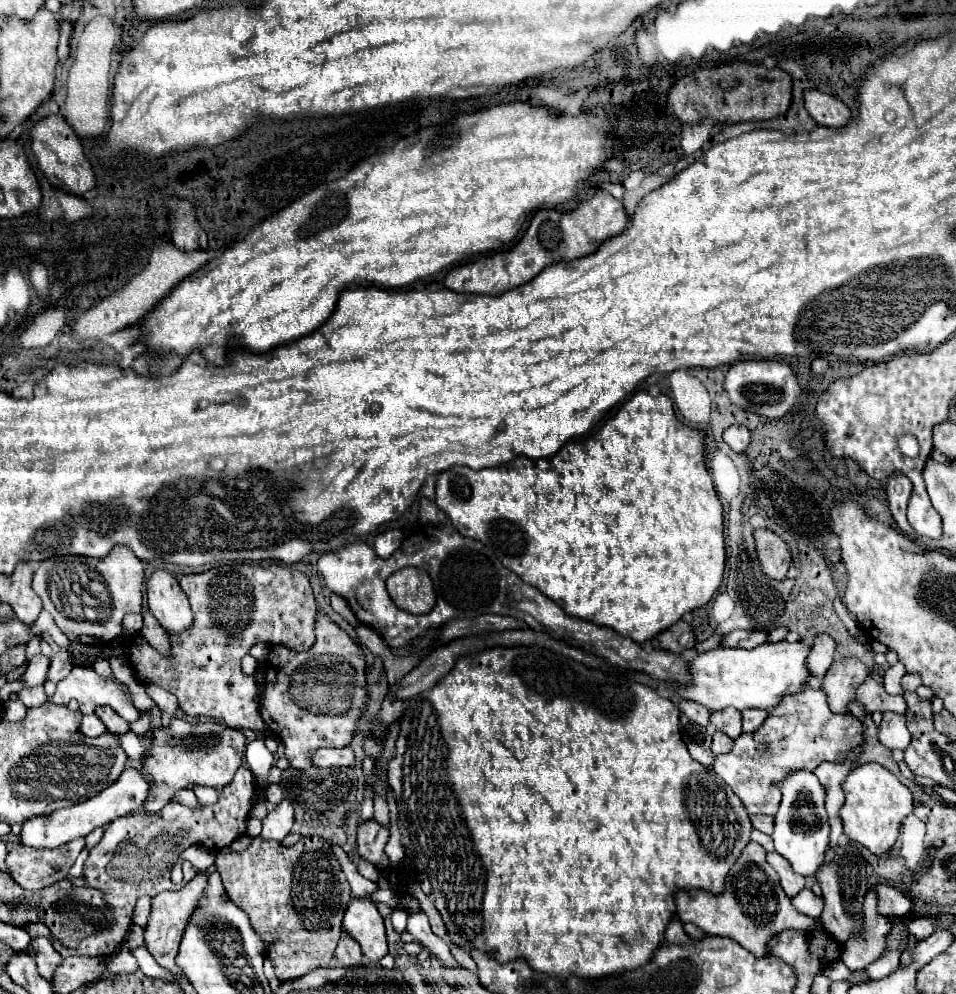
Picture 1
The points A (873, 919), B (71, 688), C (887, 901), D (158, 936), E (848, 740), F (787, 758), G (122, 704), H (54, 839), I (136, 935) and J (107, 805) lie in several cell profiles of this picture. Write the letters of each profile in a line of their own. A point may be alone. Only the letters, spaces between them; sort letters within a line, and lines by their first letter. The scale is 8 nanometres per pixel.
A
B G
C
D
E F
H J
I

